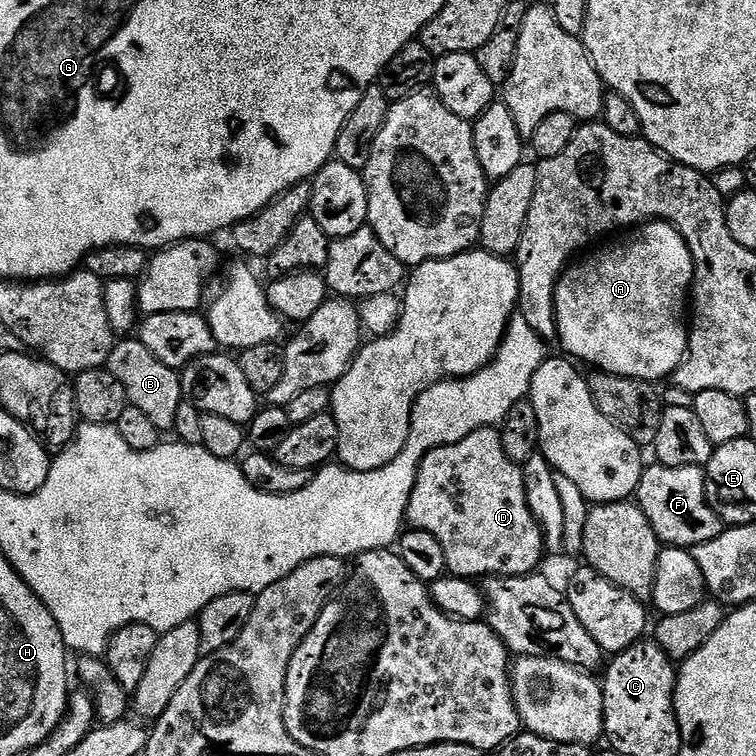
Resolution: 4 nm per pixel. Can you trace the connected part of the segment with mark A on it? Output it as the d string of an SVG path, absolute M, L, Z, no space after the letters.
M653 220L645 223L636 234L637 236L633 240L628 240L625 244L620 244L617 248L610 249L609 252L593 251L591 254L588 254L593 254L593 256L585 255L583 258L580 258L585 258L585 260L577 259L575 263L564 269L564 273L560 276L560 281L556 283L556 330L558 341L560 340L561 346L569 352L565 353L573 361L581 362L580 360L585 360L586 363L593 364L591 366L593 369L601 372L613 372L619 376L629 376L635 380L647 380L649 382L667 381L688 354L690 324L686 319L686 313L690 308L692 278L696 274L696 264L692 261L692 255L682 238L682 234L674 225L668 224L665 220Z

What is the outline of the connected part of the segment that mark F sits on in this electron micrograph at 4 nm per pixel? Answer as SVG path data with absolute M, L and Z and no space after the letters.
M652 462L645 467L636 488L635 503L640 505L642 514L654 526L654 534L661 545L670 548L697 548L702 542L719 538L726 525L720 515L710 506L704 485L705 469L694 466L666 466Z

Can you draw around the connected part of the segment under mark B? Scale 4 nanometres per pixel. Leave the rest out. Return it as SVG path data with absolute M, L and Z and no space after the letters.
M124 338L121 342L113 343L112 353L106 365L106 371L118 378L122 390L126 390L126 398L129 405L154 422L154 426L160 428L161 433L168 434L176 427L178 418L178 406L185 403L184 391L180 385L180 372L175 368L166 366L166 362L158 362L146 346L138 338Z

